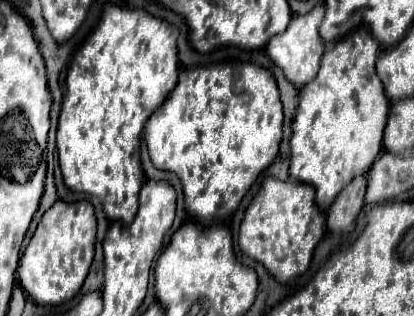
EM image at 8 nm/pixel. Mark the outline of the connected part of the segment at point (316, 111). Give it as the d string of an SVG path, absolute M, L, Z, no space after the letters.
M358 28L324 54L316 80L300 92L300 104L292 122L290 138L290 176L298 182L312 182L312 186L316 188L316 206L320 206L322 212L332 206L334 198L346 184L352 182L352 178L368 174L374 160L382 152L382 132L388 122L390 102L384 94L384 88L380 86L380 78L374 68L376 58L376 40L368 34L368 30Z

